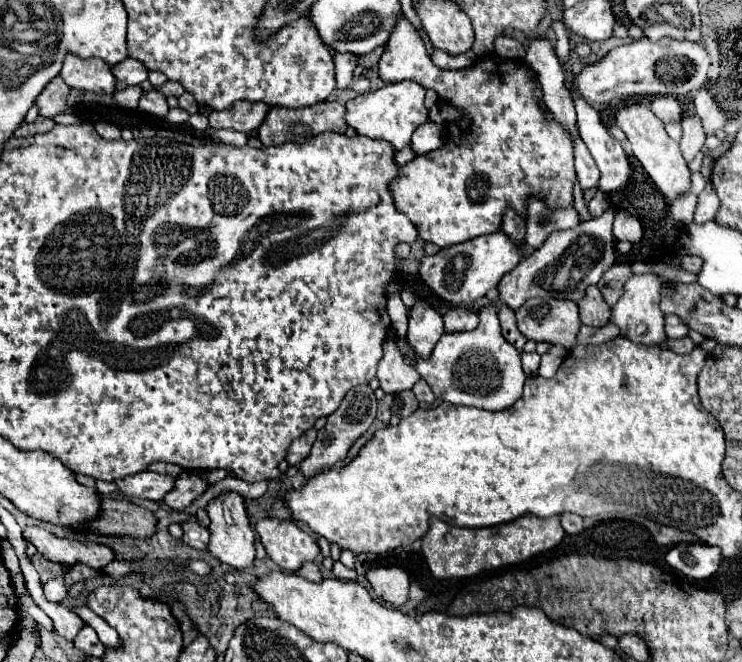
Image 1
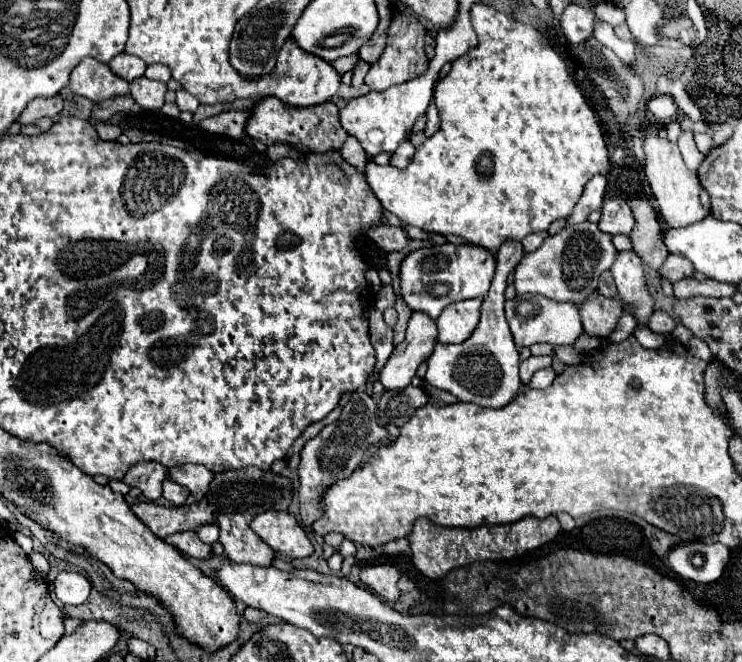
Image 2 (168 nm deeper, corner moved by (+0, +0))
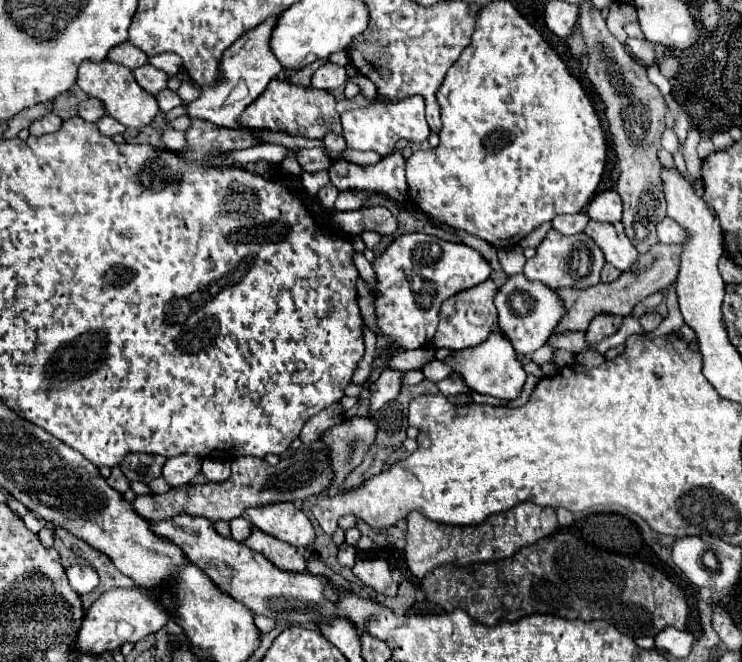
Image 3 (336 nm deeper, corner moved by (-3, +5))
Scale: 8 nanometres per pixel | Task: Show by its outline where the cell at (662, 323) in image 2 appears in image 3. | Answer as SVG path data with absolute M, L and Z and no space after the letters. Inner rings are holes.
M655 312L643 314L643 316L639 318L639 322L641 322L641 328L643 328L645 332L651 332L651 330L655 330L655 328L661 324L661 320L663 320L663 316L661 316L661 314L655 314Z

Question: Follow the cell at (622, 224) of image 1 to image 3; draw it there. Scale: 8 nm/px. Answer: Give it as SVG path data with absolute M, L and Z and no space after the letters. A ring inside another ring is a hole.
M603 190L599 192L587 206L587 216L591 220L597 220L597 222L617 222L621 220L621 198L617 192L613 190Z

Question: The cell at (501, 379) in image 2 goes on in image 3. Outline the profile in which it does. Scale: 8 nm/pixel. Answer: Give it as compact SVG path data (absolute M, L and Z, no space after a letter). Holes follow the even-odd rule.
M491 332L491 336L481 346L475 346L475 348L469 348L469 350L463 350L463 352L455 352L453 356L449 356L443 362L433 360L433 362L425 364L421 368L421 372L423 372L425 380L431 380L431 382L439 382L453 372L461 374L467 380L469 388L477 390L479 394L487 394L487 396L501 398L501 400L519 398L519 394L523 390L523 384L527 380L527 374L525 374L521 362L517 360L517 354L515 354L511 342L507 338L503 338L501 332Z

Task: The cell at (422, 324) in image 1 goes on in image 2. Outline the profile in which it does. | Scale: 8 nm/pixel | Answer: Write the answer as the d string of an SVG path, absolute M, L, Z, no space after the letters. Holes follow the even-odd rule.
M412 313L406 329L406 339L392 351L388 363L382 369L380 383L386 389L404 389L410 385L416 369L434 351L438 327L424 313Z

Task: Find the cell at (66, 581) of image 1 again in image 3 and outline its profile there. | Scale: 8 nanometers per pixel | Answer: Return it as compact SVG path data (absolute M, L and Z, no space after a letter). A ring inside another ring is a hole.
M71 566L71 568L67 568L67 576L69 576L71 588L79 596L95 590L95 586L99 584L99 576L91 566Z

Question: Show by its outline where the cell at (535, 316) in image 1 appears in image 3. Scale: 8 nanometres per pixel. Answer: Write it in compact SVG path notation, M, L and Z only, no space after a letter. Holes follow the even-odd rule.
M523 274L507 278L507 282L497 290L495 306L499 310L497 328L511 340L517 354L529 354L547 344L547 338L553 334L555 326L565 316L565 308L559 296L541 282L527 280Z

